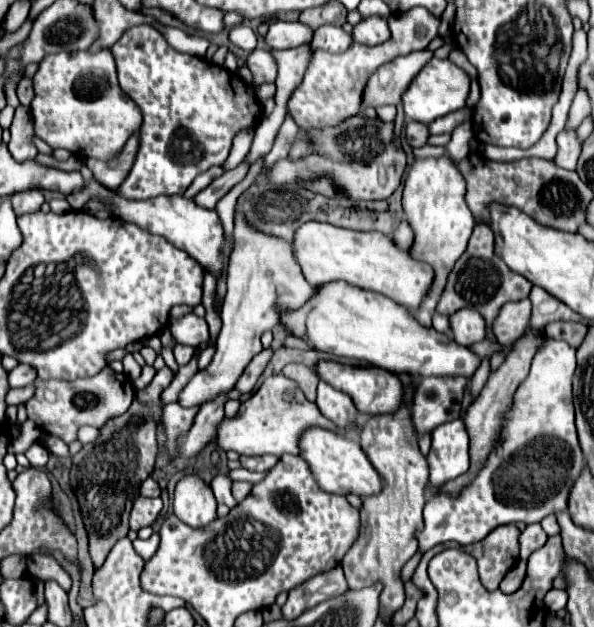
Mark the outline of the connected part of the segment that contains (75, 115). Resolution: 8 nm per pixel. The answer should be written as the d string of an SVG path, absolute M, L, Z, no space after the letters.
M102 50L102 54L48 54L32 82L34 100L30 112L34 116L34 130L52 148L68 148L78 156L108 160L140 130L142 114L134 100L120 90L110 50Z

